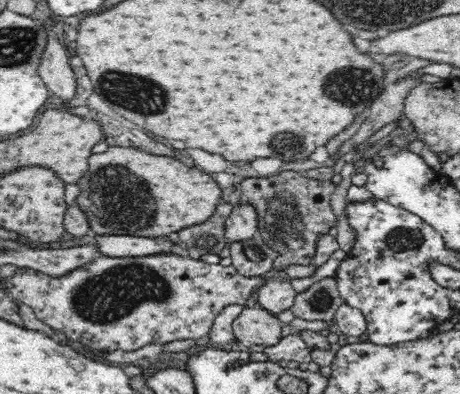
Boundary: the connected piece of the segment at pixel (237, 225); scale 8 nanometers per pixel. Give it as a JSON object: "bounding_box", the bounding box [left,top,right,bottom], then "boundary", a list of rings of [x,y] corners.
{"bounding_box":[224,203,258,242],"boundary":[[[235,203],[225,220],[224,236],[228,242],[252,239],[258,234],[258,217],[254,205]]]}

